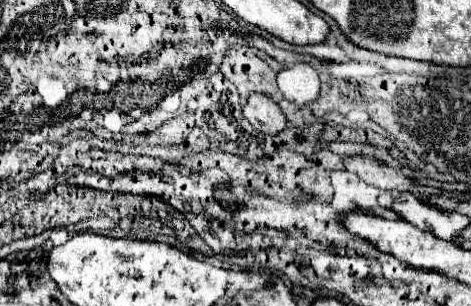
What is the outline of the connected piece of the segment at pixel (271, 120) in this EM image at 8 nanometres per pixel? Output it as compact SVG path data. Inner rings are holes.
M251 94L243 106L243 116L265 134L279 134L287 126L287 118L281 108L265 94Z

